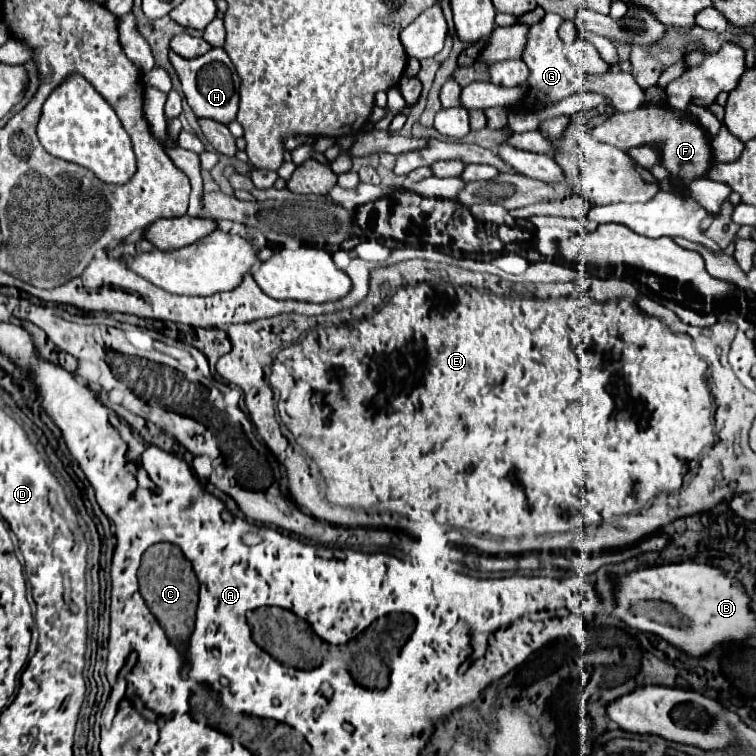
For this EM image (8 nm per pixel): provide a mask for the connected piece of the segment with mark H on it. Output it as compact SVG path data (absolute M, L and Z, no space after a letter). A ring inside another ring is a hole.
M211 48L207 54L203 54L199 58L191 58L191 60L181 58L175 52L169 52L169 58L183 84L183 94L187 98L187 104L191 106L191 110L195 112L197 118L211 118L221 124L229 124L237 118L239 76L223 48Z

